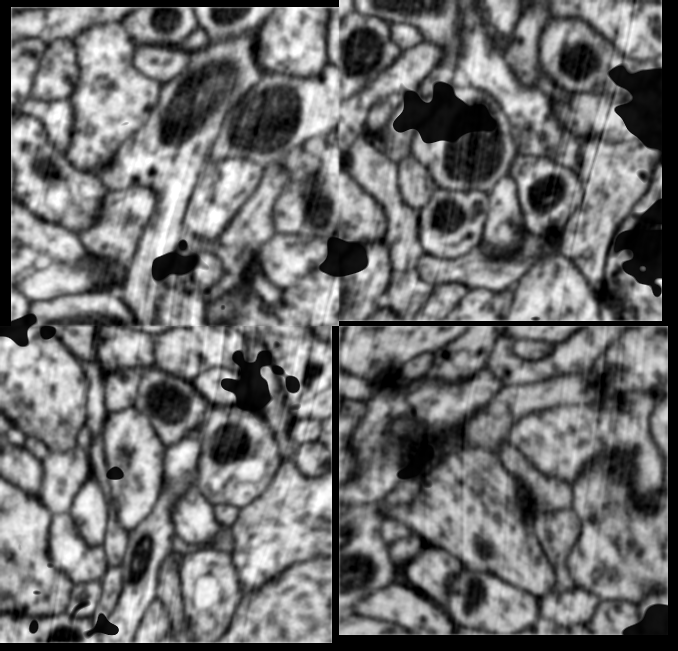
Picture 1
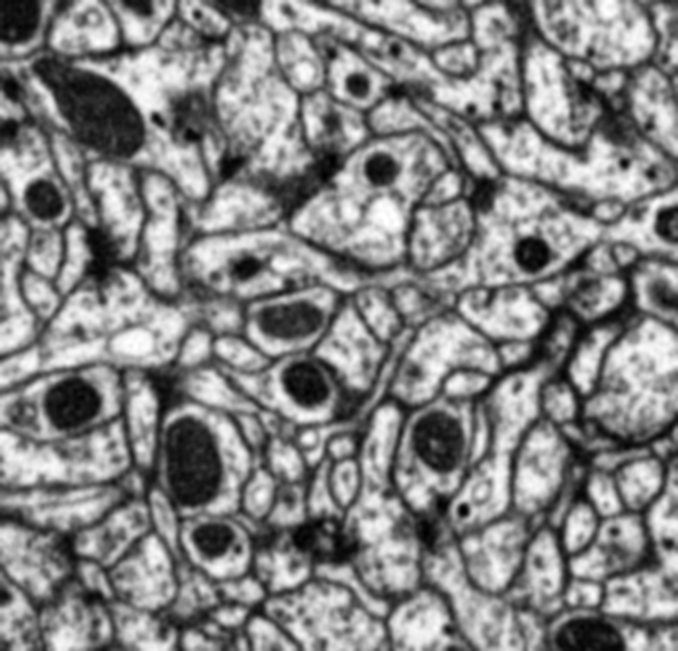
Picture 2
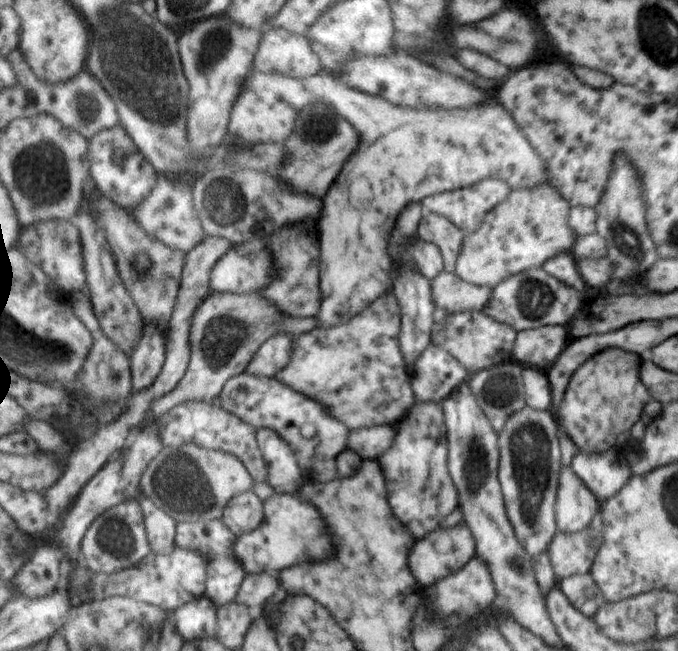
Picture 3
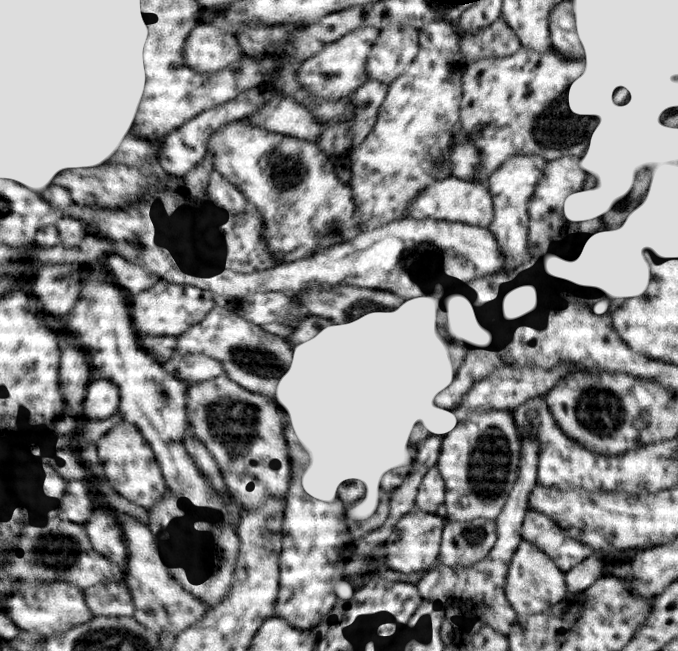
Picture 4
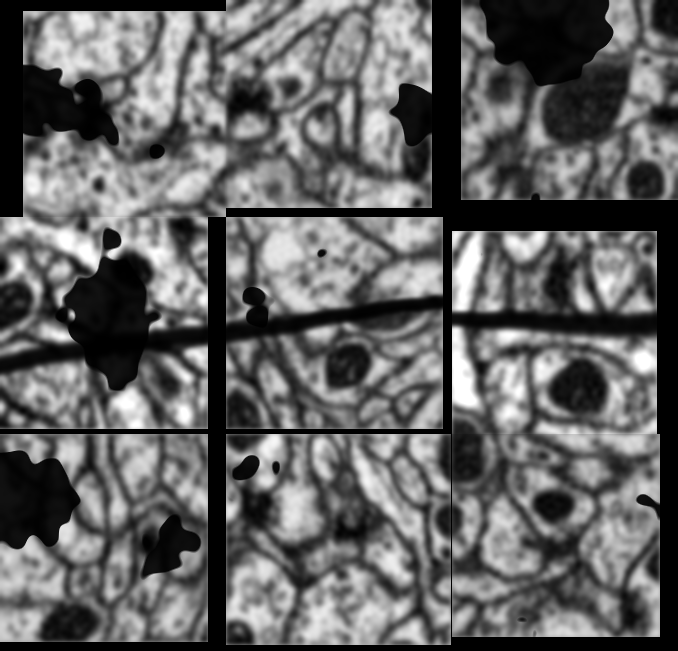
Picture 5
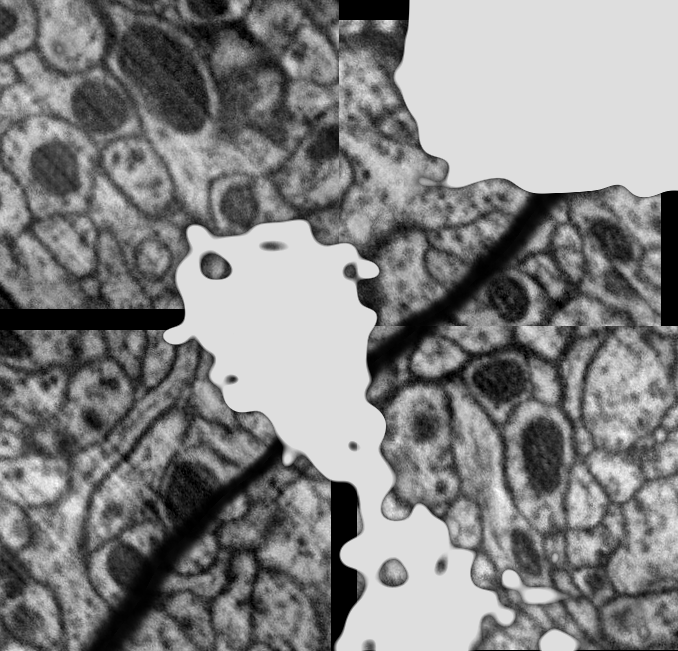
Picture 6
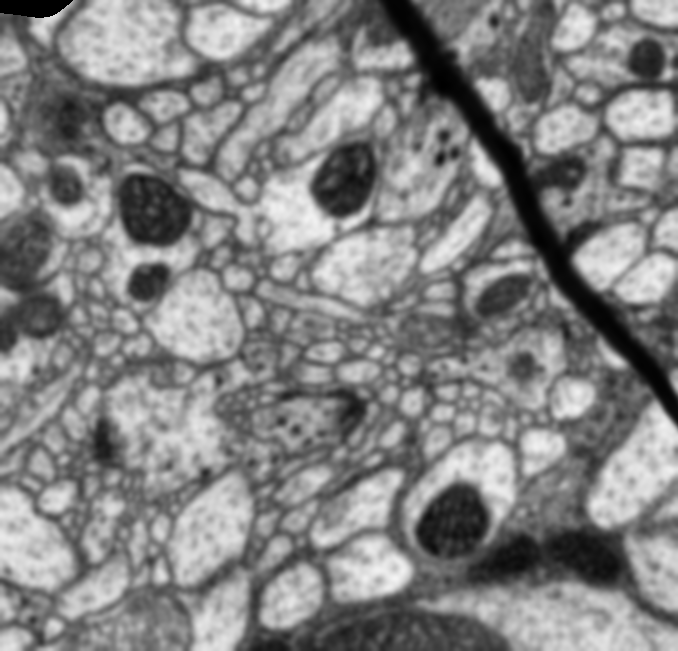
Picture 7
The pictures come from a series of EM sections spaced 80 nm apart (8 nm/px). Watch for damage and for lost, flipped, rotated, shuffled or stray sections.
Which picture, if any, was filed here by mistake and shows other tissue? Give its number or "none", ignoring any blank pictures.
7

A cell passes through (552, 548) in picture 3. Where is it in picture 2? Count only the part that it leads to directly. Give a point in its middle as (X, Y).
(621, 543)

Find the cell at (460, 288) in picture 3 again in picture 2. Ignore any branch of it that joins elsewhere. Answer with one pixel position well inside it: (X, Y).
(414, 307)

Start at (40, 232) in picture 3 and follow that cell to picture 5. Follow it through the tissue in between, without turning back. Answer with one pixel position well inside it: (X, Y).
(610, 273)

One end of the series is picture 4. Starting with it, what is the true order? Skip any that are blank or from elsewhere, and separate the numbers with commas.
4, 2, 5, 1, 6, 3

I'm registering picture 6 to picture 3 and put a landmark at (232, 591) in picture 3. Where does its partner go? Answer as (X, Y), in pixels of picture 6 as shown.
(196, 575)

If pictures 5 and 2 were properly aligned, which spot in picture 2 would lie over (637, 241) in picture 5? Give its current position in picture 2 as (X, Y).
(22, 226)

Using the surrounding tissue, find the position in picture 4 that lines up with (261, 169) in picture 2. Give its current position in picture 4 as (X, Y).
(415, 160)

